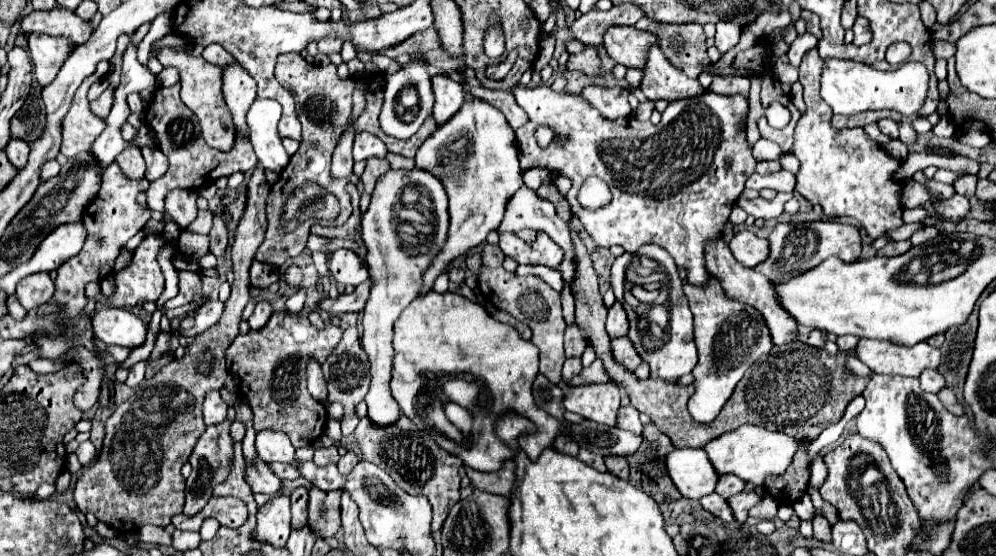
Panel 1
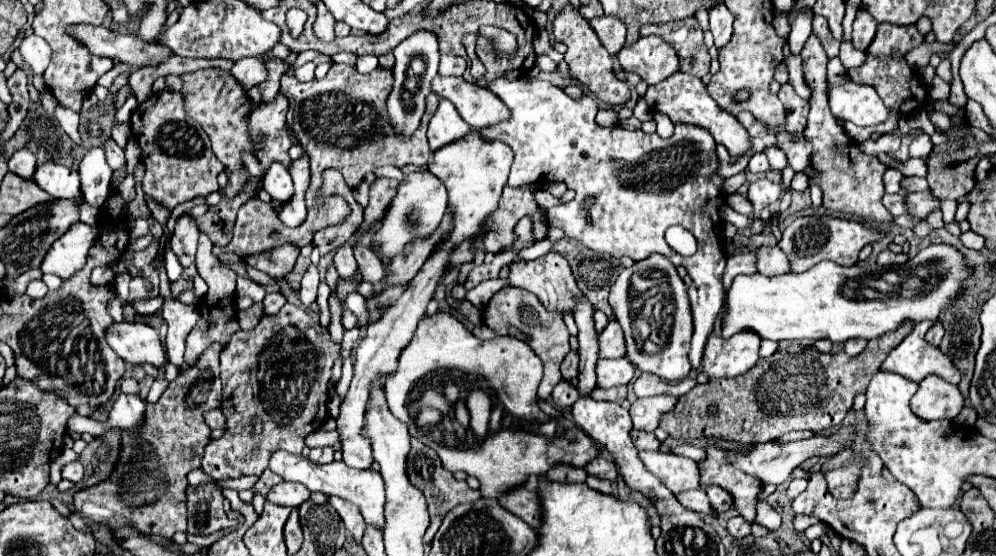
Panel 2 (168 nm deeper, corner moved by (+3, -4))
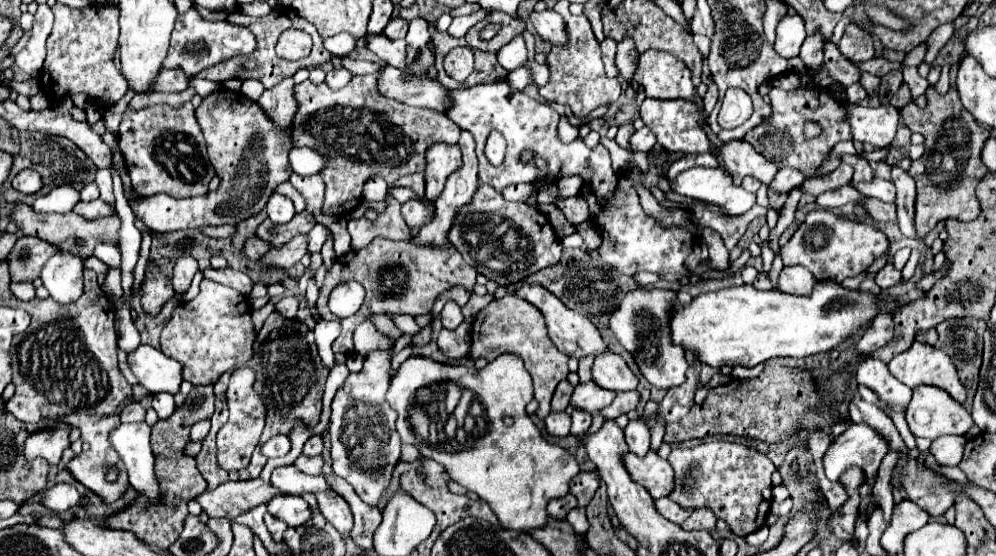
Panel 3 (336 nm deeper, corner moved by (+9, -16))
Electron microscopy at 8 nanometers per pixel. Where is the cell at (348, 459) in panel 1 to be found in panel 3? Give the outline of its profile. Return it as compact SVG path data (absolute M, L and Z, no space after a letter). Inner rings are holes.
M388 338L392 342L390 348L386 350L372 350L364 358L364 366L358 374L348 374L346 382L338 388L334 400L332 400L332 414L330 414L330 440L332 440L332 470L340 478L344 478L356 494L372 506L382 504L384 500L384 490L388 488L390 472L392 470L376 470L378 466L384 466L388 462L390 466L396 464L398 452L400 452L400 436L394 428L396 422L396 412L386 404L386 390L390 384L390 368L392 368L392 354L394 354L394 338Z

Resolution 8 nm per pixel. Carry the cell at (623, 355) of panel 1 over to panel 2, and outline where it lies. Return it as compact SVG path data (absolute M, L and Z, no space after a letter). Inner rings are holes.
M616 358L616 360L598 360L596 364L596 376L600 388L612 388L630 384L634 378L634 366L628 358Z

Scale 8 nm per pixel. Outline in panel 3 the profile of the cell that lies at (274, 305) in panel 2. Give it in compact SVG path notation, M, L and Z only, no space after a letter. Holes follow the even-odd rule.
M284 296L282 300L276 302L276 312L282 314L284 318L294 318L298 310L298 298L294 296Z

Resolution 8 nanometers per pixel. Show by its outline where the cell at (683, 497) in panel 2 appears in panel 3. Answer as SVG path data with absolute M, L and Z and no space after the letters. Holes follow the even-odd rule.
M670 498L658 500L658 502L656 502L656 508L658 508L658 512L660 512L666 520L670 520L670 522L674 522L674 524L682 524L682 522L690 516L690 510L692 510L692 508L682 508L680 504L676 504L676 502L670 500Z

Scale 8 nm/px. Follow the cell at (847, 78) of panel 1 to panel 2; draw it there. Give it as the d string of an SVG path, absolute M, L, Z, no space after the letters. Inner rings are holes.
M856 82L830 86L830 110L856 126L876 126L888 118L888 108L876 90Z

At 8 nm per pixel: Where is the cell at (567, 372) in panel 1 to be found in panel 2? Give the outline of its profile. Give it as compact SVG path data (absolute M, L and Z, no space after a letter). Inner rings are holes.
M562 380L556 384L554 392L552 392L552 402L560 408L572 408L572 404L580 398L580 394L576 392L576 388L570 386L570 382Z

